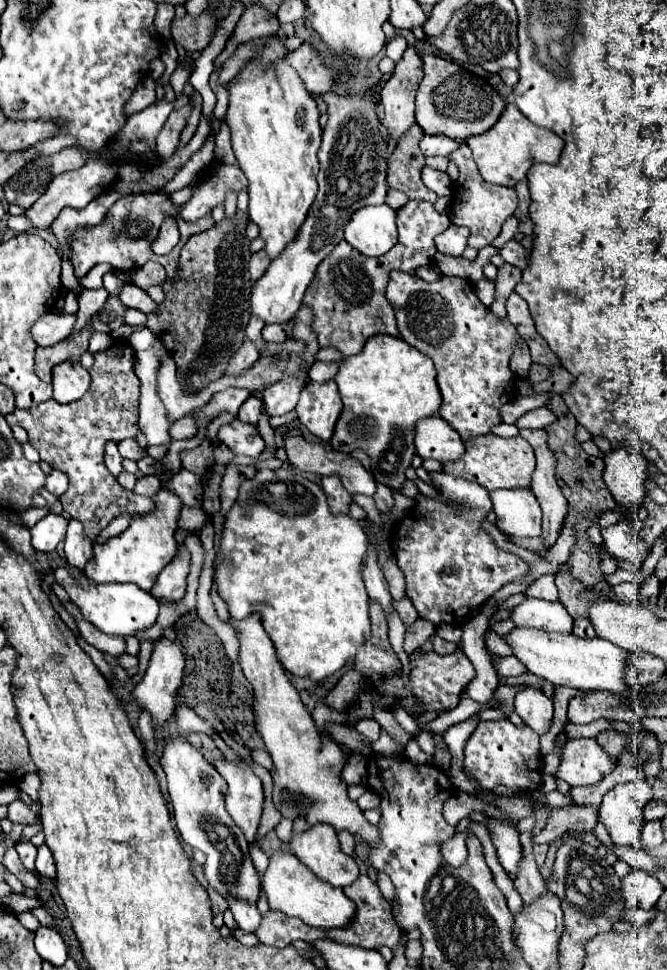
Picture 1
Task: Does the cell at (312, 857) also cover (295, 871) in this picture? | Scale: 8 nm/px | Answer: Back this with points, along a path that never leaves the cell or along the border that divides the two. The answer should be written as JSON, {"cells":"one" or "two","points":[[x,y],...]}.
{"cells":"two","points":[[293,854],[319,880],[323,880],[323,882],[329,883],[331,886],[342,888]]}

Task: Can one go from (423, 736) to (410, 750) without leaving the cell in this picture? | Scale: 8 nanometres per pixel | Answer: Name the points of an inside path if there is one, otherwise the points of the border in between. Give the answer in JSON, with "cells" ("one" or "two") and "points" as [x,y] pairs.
{"cells":"two","points":[[415,738],[423,752],[432,757]]}

